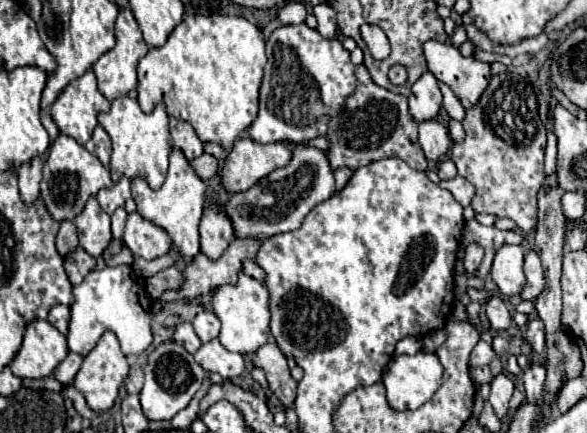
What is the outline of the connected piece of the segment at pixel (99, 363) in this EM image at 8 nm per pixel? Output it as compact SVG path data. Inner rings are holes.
M106 331L98 339L96 347L84 357L84 363L82 363L82 367L80 367L80 371L78 371L76 379L74 379L74 387L84 395L86 405L92 411L104 413L114 405L114 401L118 397L118 391L120 391L126 377L128 377L128 363L126 363L124 353L120 351L120 343L118 343L114 333Z

